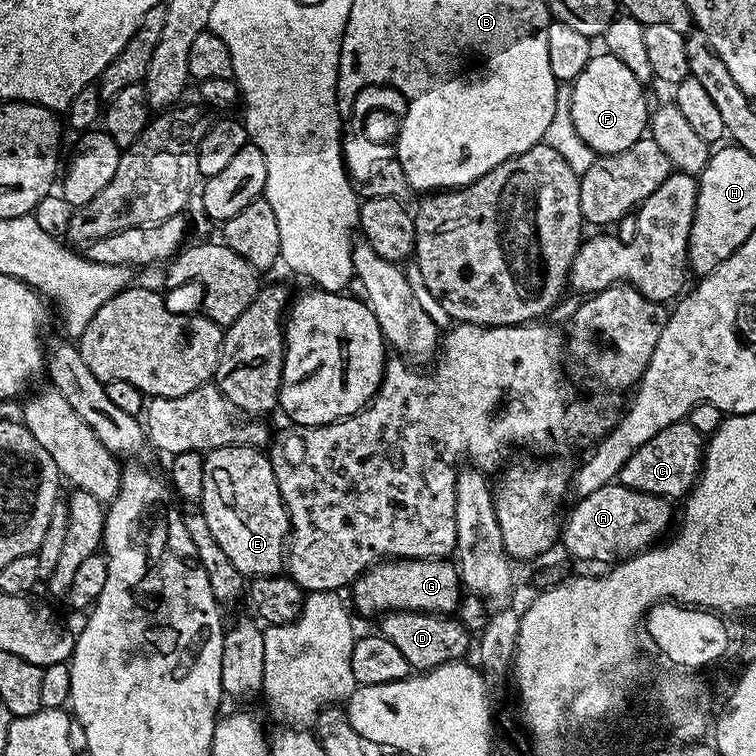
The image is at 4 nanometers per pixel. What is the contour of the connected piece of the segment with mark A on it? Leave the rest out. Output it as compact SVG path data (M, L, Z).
M619 482L602 486L602 490L579 497L575 503L568 521L562 524L562 545L576 559L597 560L603 566L653 547L674 524L671 499L639 492Z

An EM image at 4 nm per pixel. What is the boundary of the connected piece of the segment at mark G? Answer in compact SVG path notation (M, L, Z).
M385 558L367 568L350 585L352 600L364 616L379 617L386 612L439 612L452 614L462 601L462 585L457 565L448 558L401 560Z

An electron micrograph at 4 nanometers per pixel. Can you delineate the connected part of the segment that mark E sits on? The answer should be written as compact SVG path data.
M226 444L204 456L202 498L198 502L206 523L226 558L245 578L279 576L286 568L286 545L290 535L288 511L282 502L272 461L259 447Z

